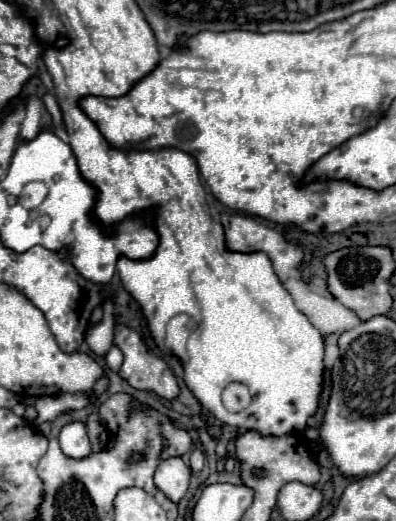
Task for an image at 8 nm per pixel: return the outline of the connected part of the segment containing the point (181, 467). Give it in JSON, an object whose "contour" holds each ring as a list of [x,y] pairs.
{"contour":[[[166,458],[156,468],[154,484],[170,502],[178,504],[188,490],[190,474],[192,474],[192,470],[182,458]]]}

